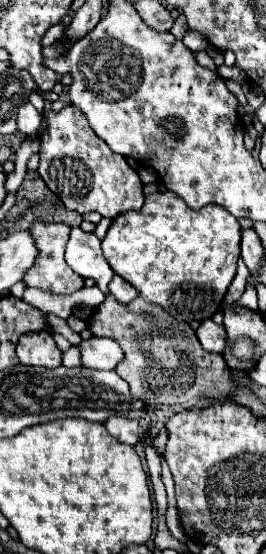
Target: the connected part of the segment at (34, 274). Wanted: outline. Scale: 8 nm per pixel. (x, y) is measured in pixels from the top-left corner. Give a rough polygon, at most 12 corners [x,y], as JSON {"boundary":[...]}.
{"boundary":[[33,224],[35,264],[25,286],[73,294],[85,288],[65,262],[67,224]]}

